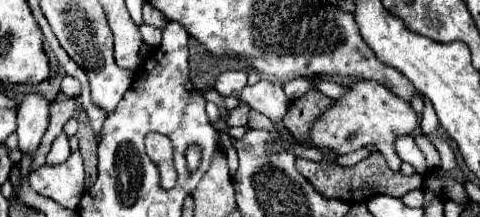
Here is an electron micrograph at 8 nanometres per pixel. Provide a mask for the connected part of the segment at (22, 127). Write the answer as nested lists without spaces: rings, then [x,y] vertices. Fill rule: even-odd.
[[[27,94],[17,110],[17,136],[19,150],[31,154],[39,148],[39,142],[49,124],[49,102],[41,94]]]

